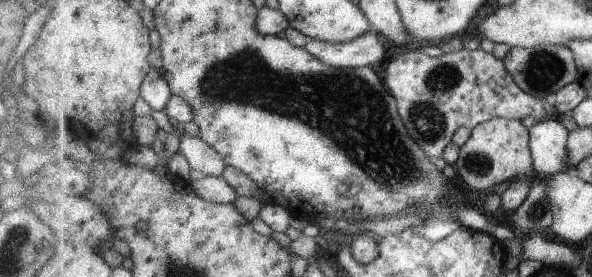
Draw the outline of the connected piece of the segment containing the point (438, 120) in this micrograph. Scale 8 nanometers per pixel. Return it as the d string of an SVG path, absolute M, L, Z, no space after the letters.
M461 48L438 58L418 50L401 52L385 68L384 82L397 100L399 115L409 128L407 132L413 140L423 144L423 152L433 160L444 154L459 128L473 130L497 117L522 121L530 116L538 122L558 118L554 106L547 100L533 97L519 88L504 60L480 49Z

